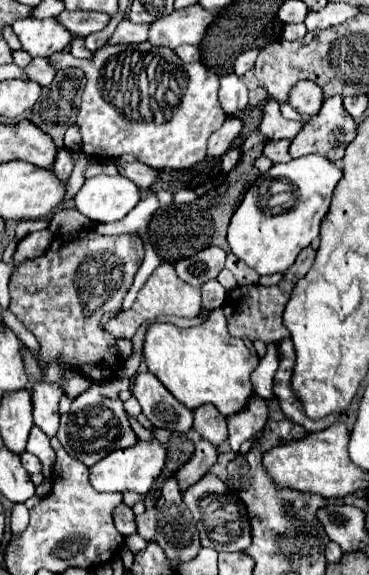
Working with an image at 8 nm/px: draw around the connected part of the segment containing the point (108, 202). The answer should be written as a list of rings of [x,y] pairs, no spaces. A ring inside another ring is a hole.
[[[125,176],[87,178],[73,198],[75,208],[91,222],[115,222],[139,202],[139,188]]]

